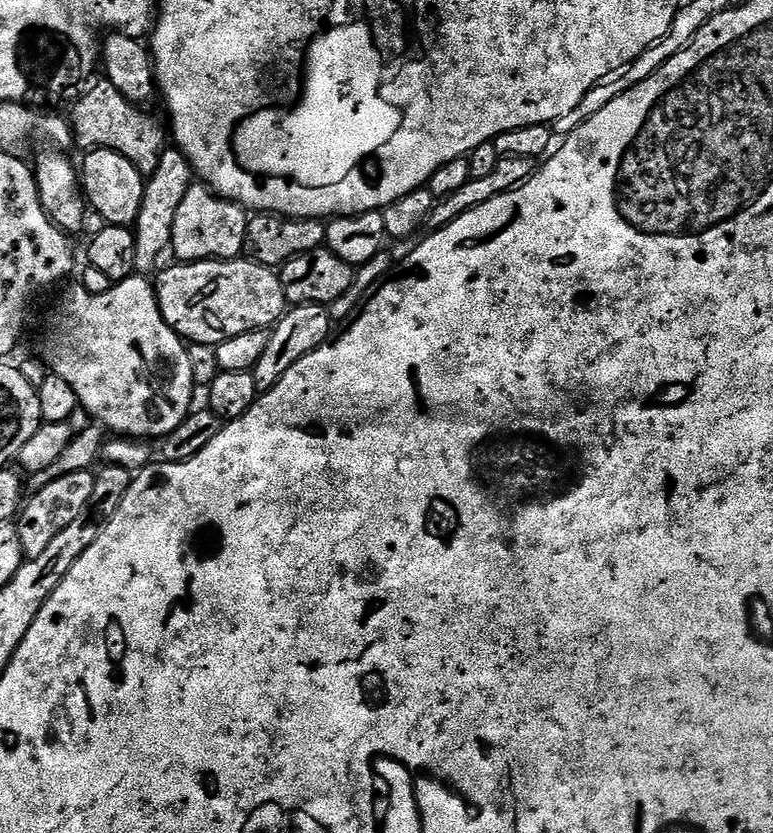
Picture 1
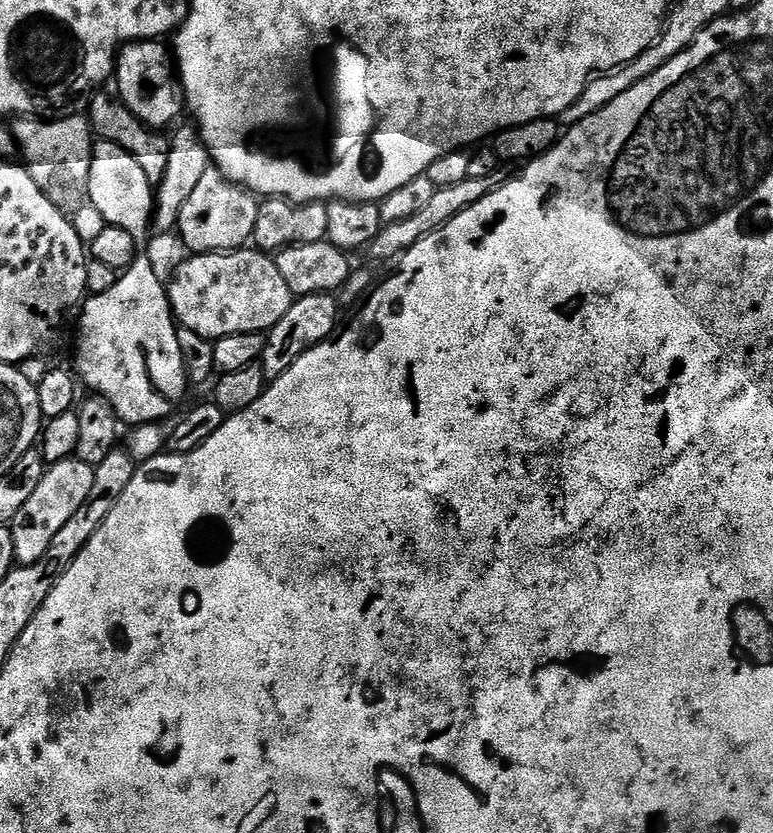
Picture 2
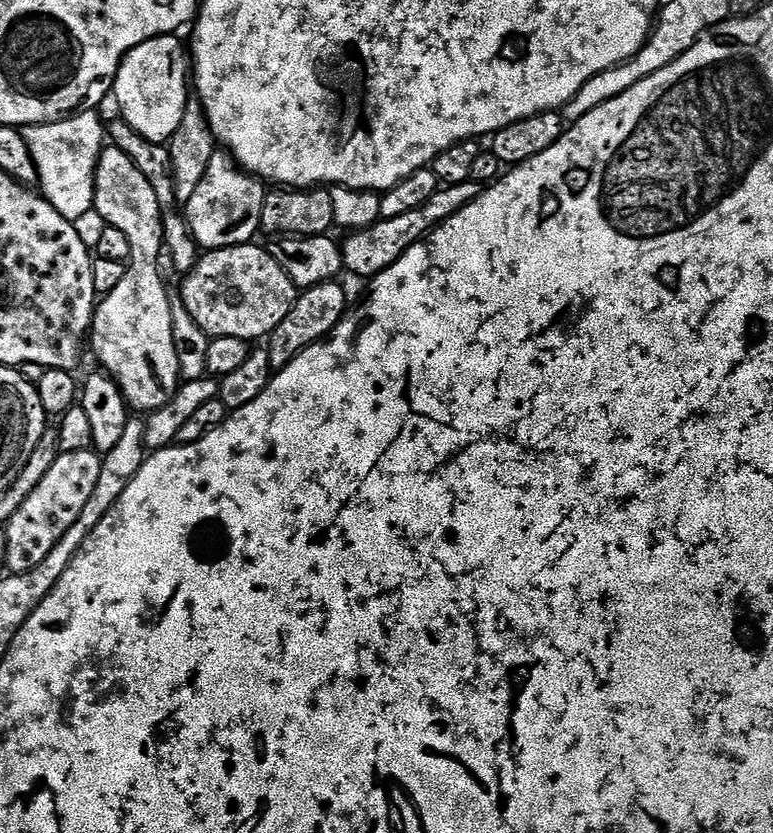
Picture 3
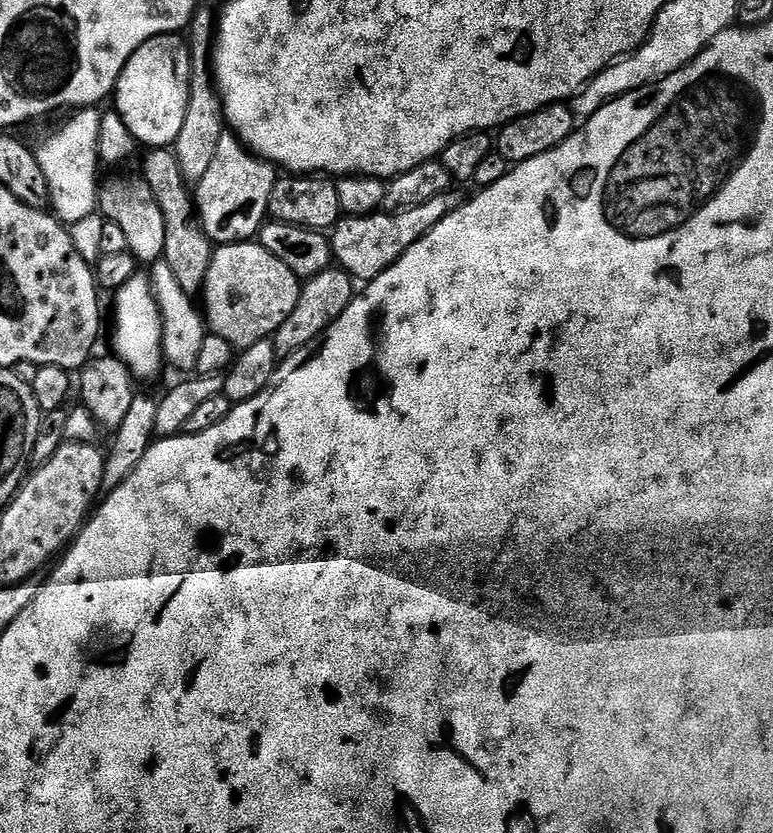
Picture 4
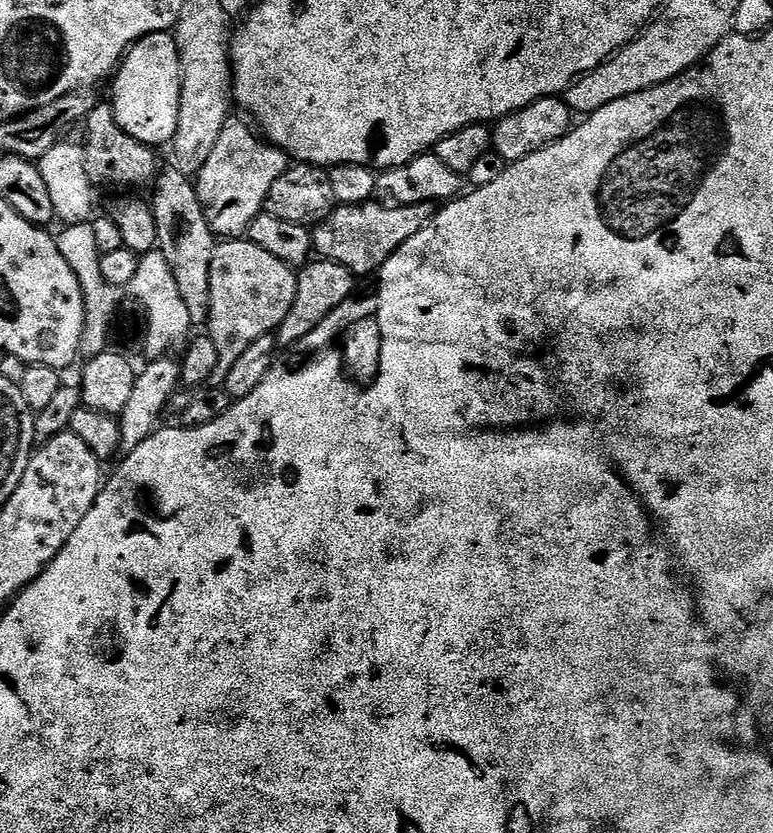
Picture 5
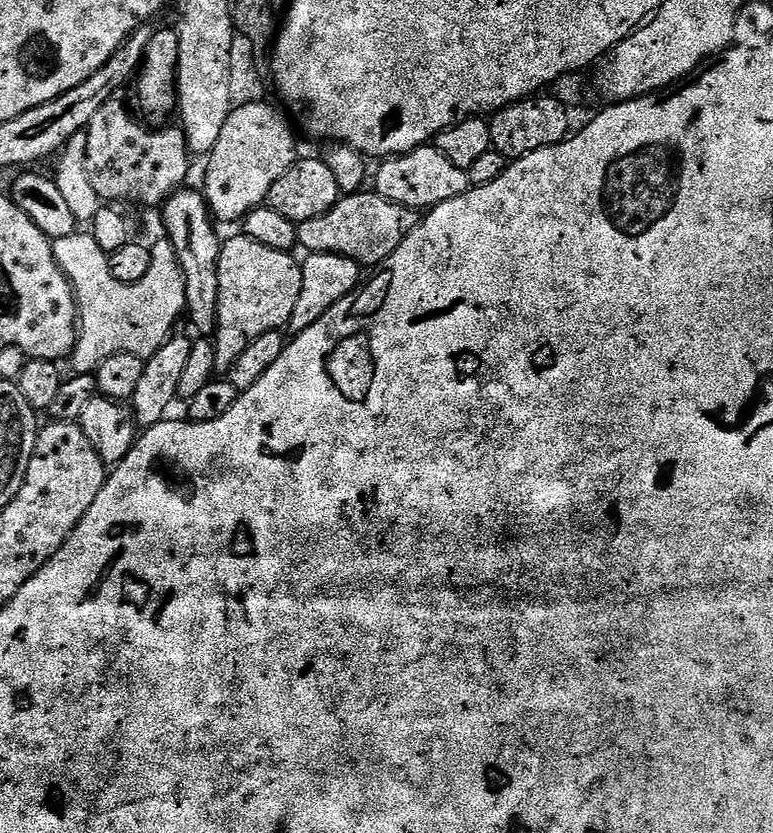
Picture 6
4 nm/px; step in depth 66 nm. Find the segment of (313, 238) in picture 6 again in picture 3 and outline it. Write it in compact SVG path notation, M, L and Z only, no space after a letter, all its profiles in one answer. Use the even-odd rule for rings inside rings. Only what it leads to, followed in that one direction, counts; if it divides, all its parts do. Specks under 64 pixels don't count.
M471 182L441 186L434 194L434 198L426 202L426 206L418 206L418 210L410 210L410 214L401 214L399 218L379 219L360 232L348 232L345 240L342 240L345 269L349 273L352 271L356 276L375 278L380 272L394 266L394 262L398 262L398 258L402 258L402 254L406 254L410 246L417 244L429 232L445 224L450 217L458 214L470 202L477 200L481 191L481 185Z

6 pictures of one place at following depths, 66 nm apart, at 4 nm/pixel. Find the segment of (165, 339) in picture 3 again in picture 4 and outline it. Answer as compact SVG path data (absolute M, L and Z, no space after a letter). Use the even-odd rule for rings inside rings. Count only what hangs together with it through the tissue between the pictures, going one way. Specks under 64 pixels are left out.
M139 175L106 179L99 189L99 211L109 224L116 224L126 233L128 251L141 265L151 266L163 257L166 246L166 218L154 198L154 190ZM104 211L104 212L103 212ZM138 274L126 282L126 286L115 289L116 321L112 324L111 351L130 370L133 381L156 380L166 368L164 359L164 323L156 296L152 293L149 277Z

